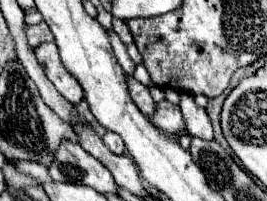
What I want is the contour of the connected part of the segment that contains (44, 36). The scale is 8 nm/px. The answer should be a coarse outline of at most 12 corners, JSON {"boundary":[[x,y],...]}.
{"boundary":[[44,22],[24,24],[24,32],[32,50],[44,42],[54,42]]}

